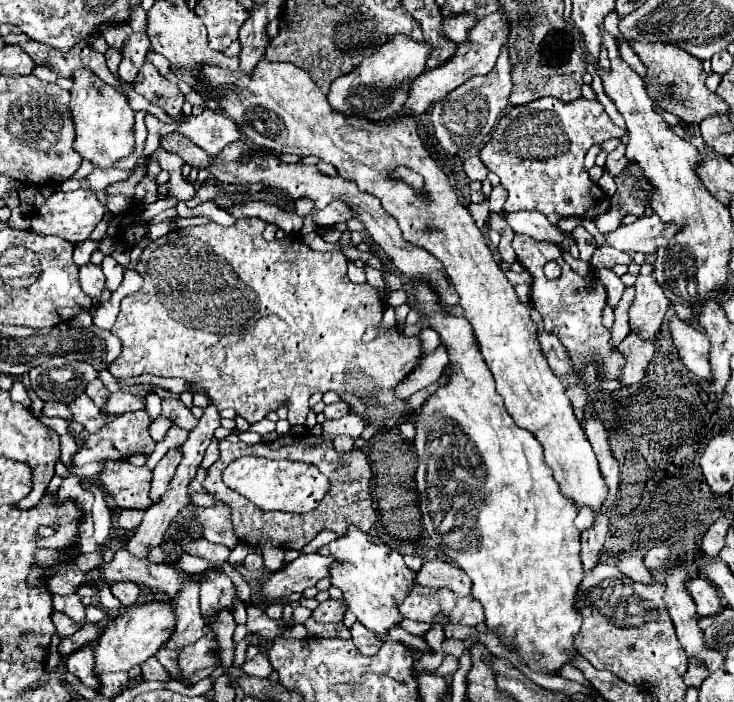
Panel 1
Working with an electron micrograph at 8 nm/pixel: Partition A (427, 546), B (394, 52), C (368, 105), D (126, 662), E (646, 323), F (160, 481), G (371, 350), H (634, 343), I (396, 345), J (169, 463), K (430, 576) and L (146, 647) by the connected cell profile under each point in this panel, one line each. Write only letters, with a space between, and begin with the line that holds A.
A
B C
D L
E
F J
G I
H
K

